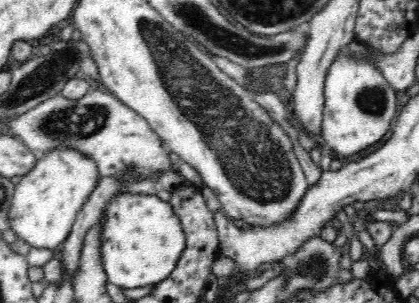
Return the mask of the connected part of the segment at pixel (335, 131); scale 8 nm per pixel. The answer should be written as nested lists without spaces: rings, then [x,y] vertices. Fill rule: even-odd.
[[[350,41],[344,46],[324,79],[325,107],[321,134],[317,136],[323,151],[330,151],[336,163],[353,163],[372,155],[389,139],[393,122],[399,114],[398,92],[377,67],[377,61],[388,53],[366,43]]]

